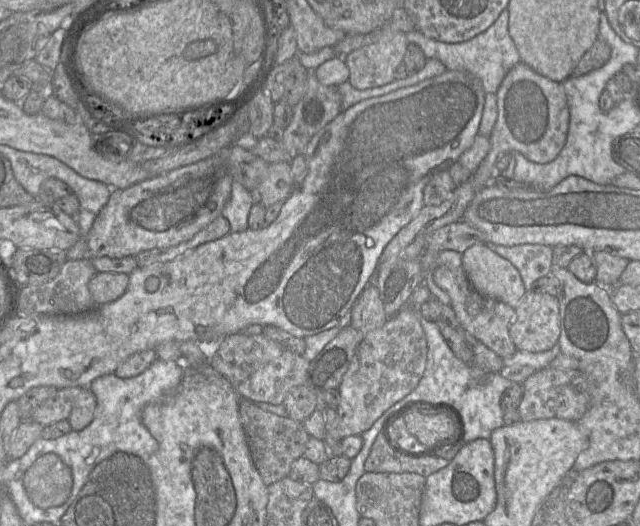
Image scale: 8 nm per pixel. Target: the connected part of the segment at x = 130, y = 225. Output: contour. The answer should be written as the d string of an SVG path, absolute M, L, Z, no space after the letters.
M228 148L197 163L150 177L125 189L112 188L107 204L96 215L87 240L87 258L123 258L177 246L221 216L230 198L233 178L227 167Z

